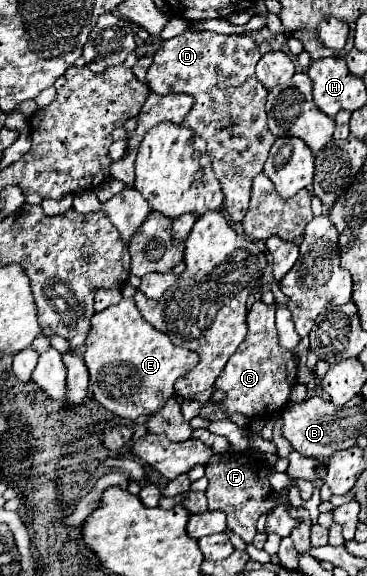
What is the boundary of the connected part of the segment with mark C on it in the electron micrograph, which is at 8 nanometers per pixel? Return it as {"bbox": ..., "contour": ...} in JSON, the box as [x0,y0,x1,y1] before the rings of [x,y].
{"bbox":[201,302,297,420],"contour":[[[255,302],[247,314],[249,332],[245,340],[239,344],[237,352],[229,358],[227,366],[215,380],[215,390],[223,390],[227,396],[223,402],[207,402],[201,406],[201,414],[207,420],[223,420],[235,412],[247,417],[265,417],[267,410],[281,410],[289,402],[289,392],[297,382],[297,362],[293,352],[279,344],[277,328],[275,328],[275,304],[267,306],[263,302]]]}

